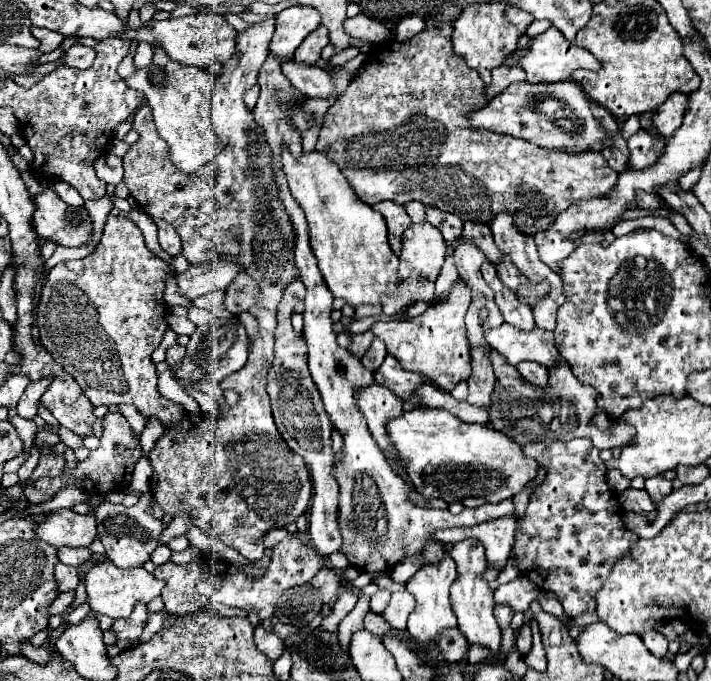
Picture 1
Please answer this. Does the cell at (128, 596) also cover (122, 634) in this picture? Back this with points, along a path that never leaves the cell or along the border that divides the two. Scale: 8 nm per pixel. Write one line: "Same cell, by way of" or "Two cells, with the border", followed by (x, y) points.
Two cells, with the border (115, 619), (127, 619), (131, 615), (133, 608), (138, 603), (143, 603), (147, 605)

